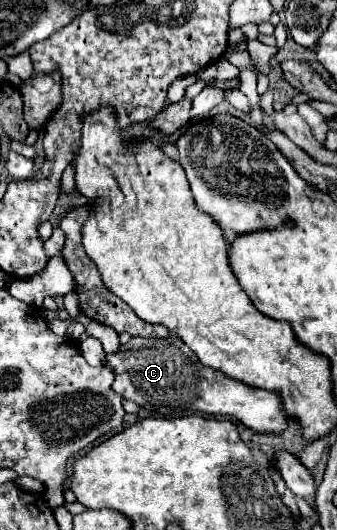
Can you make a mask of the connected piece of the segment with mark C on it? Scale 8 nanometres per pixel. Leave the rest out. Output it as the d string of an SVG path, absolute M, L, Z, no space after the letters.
M136 336L128 344L122 344L122 348L116 356L108 356L106 360L116 372L116 380L114 380L112 388L122 398L134 400L138 406L142 406L150 412L156 412L158 416L178 418L178 416L186 416L186 414L204 412L204 414L212 414L212 416L220 414L220 416L236 418L254 432L282 434L288 428L288 414L284 410L284 400L280 394L270 392L270 390L252 388L248 384L242 384L242 382L226 376L220 370L214 370L214 368L200 364L196 354L178 336L170 336L170 338L138 338Z

